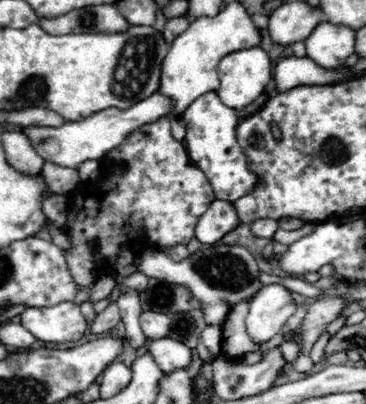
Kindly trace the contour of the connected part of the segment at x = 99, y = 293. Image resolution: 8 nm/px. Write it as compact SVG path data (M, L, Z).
M97 280L95 288L91 292L91 302L107 298L113 292L113 288L115 288L115 280Z

